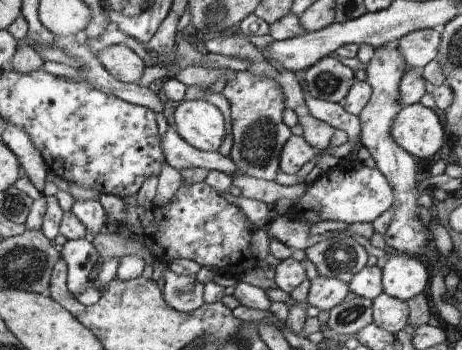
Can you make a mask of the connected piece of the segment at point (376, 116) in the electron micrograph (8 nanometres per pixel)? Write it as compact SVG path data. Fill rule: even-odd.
M397 42L385 43L383 47L375 49L373 57L365 66L366 81L371 85L372 93L369 103L363 107L359 115L360 141L375 161L375 168L383 173L395 193L395 217L384 235L387 250L406 253L417 258L424 255L427 259L432 260L438 252L431 231L419 219L419 209L421 209L419 197L422 193L419 193L419 188L417 188L417 183L419 183L417 181L417 163L415 163L414 157L399 147L391 137L393 121L395 121L397 113L403 109L401 95L399 95L399 84L407 68Z

